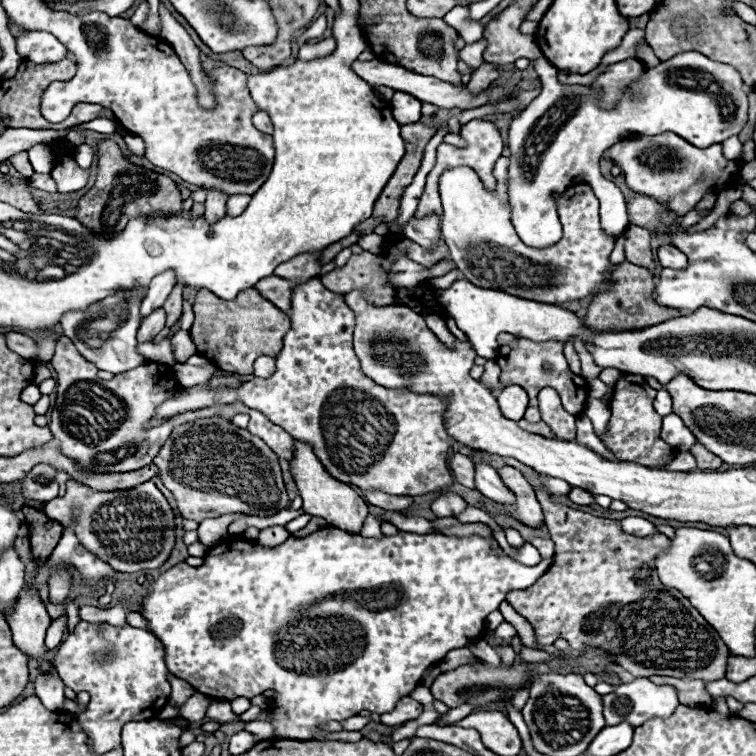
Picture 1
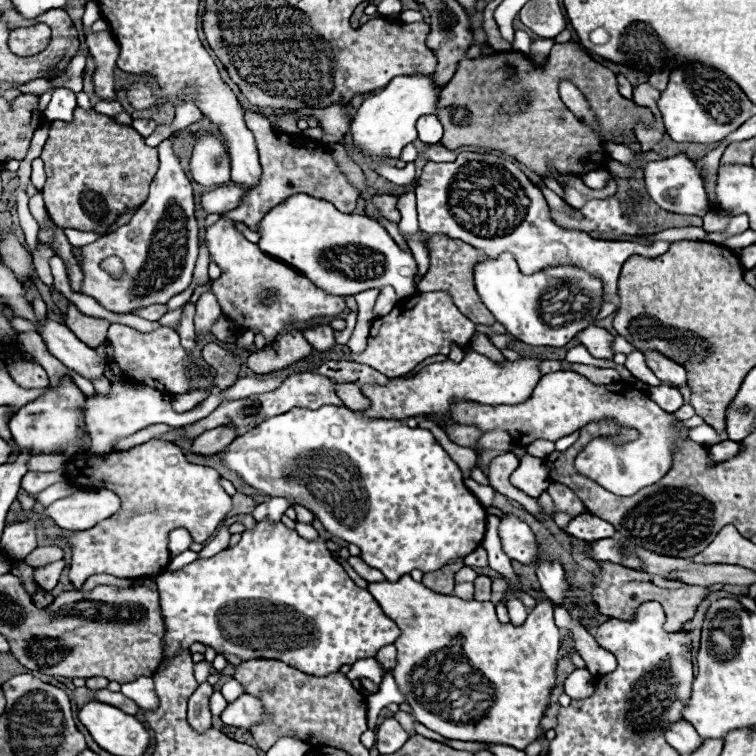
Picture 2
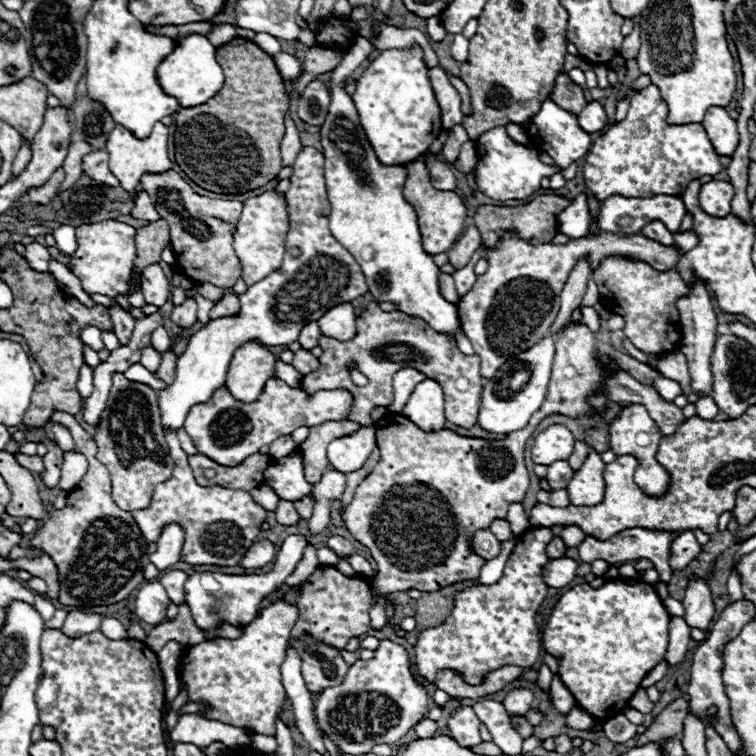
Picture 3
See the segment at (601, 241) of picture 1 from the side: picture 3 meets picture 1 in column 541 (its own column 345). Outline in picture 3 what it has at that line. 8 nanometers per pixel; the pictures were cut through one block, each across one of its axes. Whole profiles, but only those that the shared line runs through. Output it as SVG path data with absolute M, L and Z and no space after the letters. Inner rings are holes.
M304 146L300 150L294 162L286 198L290 230L286 236L286 254L282 268L270 274L266 280L248 286L248 290L240 294L238 316L210 320L204 328L192 334L184 356L180 356L176 362L174 384L158 394L164 426L180 428L190 406L206 402L212 392L224 384L230 360L244 342L258 340L264 346L292 344L298 340L300 328L304 328L308 322L322 318L336 304L352 302L354 298L366 294L362 268L358 266L354 256L342 244L338 244L328 228L330 202L326 196L324 154L320 150L312 146Z

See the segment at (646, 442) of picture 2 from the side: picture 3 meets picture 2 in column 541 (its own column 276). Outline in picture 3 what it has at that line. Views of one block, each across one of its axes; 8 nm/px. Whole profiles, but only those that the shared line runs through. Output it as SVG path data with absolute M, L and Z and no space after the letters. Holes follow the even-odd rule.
M280 378L272 380L272 386L266 386L260 400L256 402L238 402L226 386L220 386L208 402L194 404L188 410L184 430L194 440L200 454L206 454L210 460L222 466L240 464L246 456L256 454L260 446L274 442L280 436L292 434L300 426L314 426L326 420L342 420L352 402L350 392L316 392L312 398L302 388L290 388Z

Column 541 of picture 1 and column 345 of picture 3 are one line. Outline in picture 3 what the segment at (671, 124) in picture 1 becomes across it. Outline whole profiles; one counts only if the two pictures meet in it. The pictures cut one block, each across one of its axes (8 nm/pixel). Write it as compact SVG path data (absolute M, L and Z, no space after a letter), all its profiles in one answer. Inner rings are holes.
M354 42L354 52L344 58L344 76L332 76L332 102L322 124L322 154L326 156L324 176L330 198L330 230L334 238L358 260L368 292L376 302L392 302L408 316L422 318L438 332L456 334L460 328L456 306L444 300L438 286L440 268L422 248L418 218L410 202L404 198L406 166L384 166L378 162L370 146L352 98L344 92L344 82L350 74L376 50L370 42ZM360 50L360 52L358 52Z

